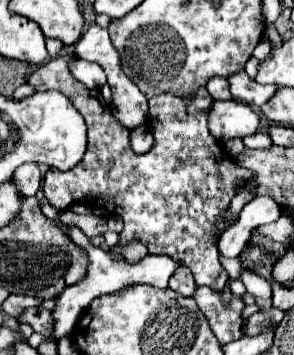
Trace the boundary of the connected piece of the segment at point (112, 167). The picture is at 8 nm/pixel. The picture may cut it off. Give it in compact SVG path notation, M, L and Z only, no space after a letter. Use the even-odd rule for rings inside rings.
M75 54L67 56L57 56L51 58L47 64L41 64L35 68L27 84L31 84L35 90L59 90L63 92L71 104L83 114L85 124L87 124L87 136L89 136L89 146L83 156L83 160L71 168L69 172L57 172L49 170L43 178L43 192L49 204L53 204L57 210L67 210L71 202L85 202L93 206L103 206L109 212L113 210L119 214L125 222L123 232L119 234L119 244L117 246L127 246L131 242L141 242L149 248L149 254L165 254L177 262L183 262L193 272L195 284L197 286L207 286L211 290L223 290L229 276L223 270L219 256L217 256L217 230L219 224L229 224L227 214L229 214L229 204L237 188L249 179L254 172L237 166L223 144L215 140L207 128L207 116L211 112L213 98L205 88L201 88L191 104L185 104L181 98L171 96L171 94L161 94L149 100L149 126L155 134L153 148L147 154L135 154L129 150L127 142L123 140L123 128L113 120L111 110L107 104L101 100L97 90L89 90L83 86L69 70L69 62L75 60Z

